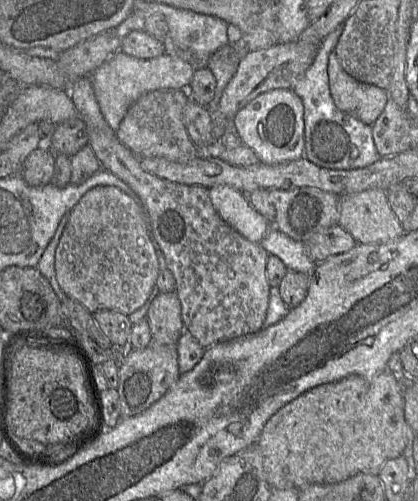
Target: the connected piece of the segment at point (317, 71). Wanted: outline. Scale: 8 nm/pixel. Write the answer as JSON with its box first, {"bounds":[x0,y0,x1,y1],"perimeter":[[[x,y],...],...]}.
{"bounds":[293,25,381,170],"perimeter":[[[340,25],[324,38],[312,65],[293,91],[302,99],[304,106],[304,157],[319,167],[352,170],[369,166],[381,156],[373,140],[372,125],[367,125],[341,111],[331,96],[328,77],[329,55],[335,51],[342,31],[343,27]]]}

